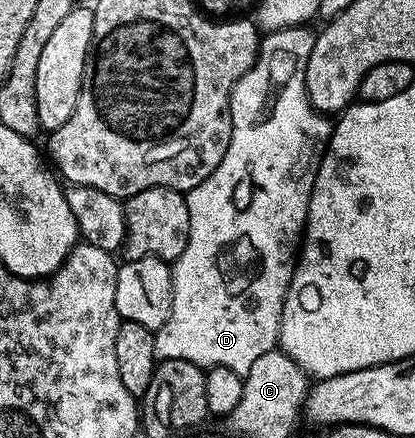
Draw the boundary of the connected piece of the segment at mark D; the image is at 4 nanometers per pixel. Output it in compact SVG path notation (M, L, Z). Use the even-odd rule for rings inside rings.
M301 25L298 27L287 27L281 31L267 32L260 40L260 52L258 57L254 61L254 65L250 68L246 74L240 78L232 87L232 96L228 102L228 108L230 109L230 121L232 122L232 132L230 133L230 145L226 149L226 157L222 157L222 161L218 161L218 169L214 169L214 173L210 173L210 177L206 177L206 181L202 181L196 186L196 188L190 192L187 192L186 198L188 200L188 208L190 209L190 237L188 238L188 244L186 249L177 257L171 264L172 269L172 316L166 321L166 325L162 325L154 332L154 353L157 360L161 359L181 359L182 361L190 361L194 365L198 365L202 368L209 367L225 367L226 369L234 369L234 373L245 376L250 369L250 365L254 365L254 361L258 361L258 357L262 357L262 353L273 350L277 346L280 337L280 322L282 321L282 309L284 308L284 302L286 301L286 293L288 292L288 286L292 280L292 270L296 267L296 261L298 258L298 252L302 246L302 236L304 234L304 224L308 221L308 206L310 205L310 197L312 196L312 190L314 189L314 181L316 180L316 174L320 168L320 162L324 159L324 151L328 147L329 141L332 140L332 128L334 126L333 120L329 116L316 111L312 108L312 102L308 100L308 94L306 93L306 61L310 61L310 49L314 49L314 35L313 32L308 32L307 26Z

